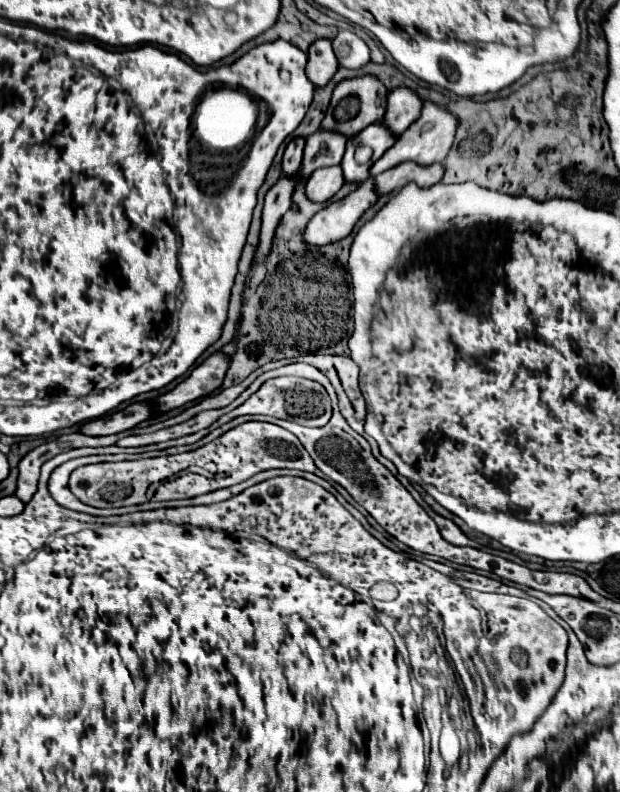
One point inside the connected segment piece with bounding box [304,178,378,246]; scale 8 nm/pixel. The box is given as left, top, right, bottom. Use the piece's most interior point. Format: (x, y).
(334, 222)

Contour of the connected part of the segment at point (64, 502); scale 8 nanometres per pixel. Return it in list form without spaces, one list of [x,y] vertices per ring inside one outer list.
[[[86,456],[86,458],[68,460],[62,466],[58,466],[50,476],[50,494],[52,494],[52,498],[60,506],[76,510],[76,512],[86,512],[86,514],[92,514],[92,516],[110,516],[112,510],[100,510],[100,508],[94,508],[94,506],[86,506],[78,498],[74,498],[74,494],[68,490],[68,476],[72,474],[72,470],[76,470],[78,466],[84,466],[84,464],[104,462],[104,460],[106,460],[106,456]]]

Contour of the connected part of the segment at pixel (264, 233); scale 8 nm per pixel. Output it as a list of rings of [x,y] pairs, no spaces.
[[[282,176],[266,194],[266,202],[264,202],[264,210],[262,210],[260,244],[258,244],[258,250],[254,252],[256,264],[262,262],[270,254],[270,246],[272,246],[274,232],[278,228],[278,222],[292,204],[290,196],[292,196],[292,190],[294,190],[294,182],[296,182],[296,178]]]

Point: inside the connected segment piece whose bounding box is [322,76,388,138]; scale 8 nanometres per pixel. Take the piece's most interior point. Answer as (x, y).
(371, 94)

